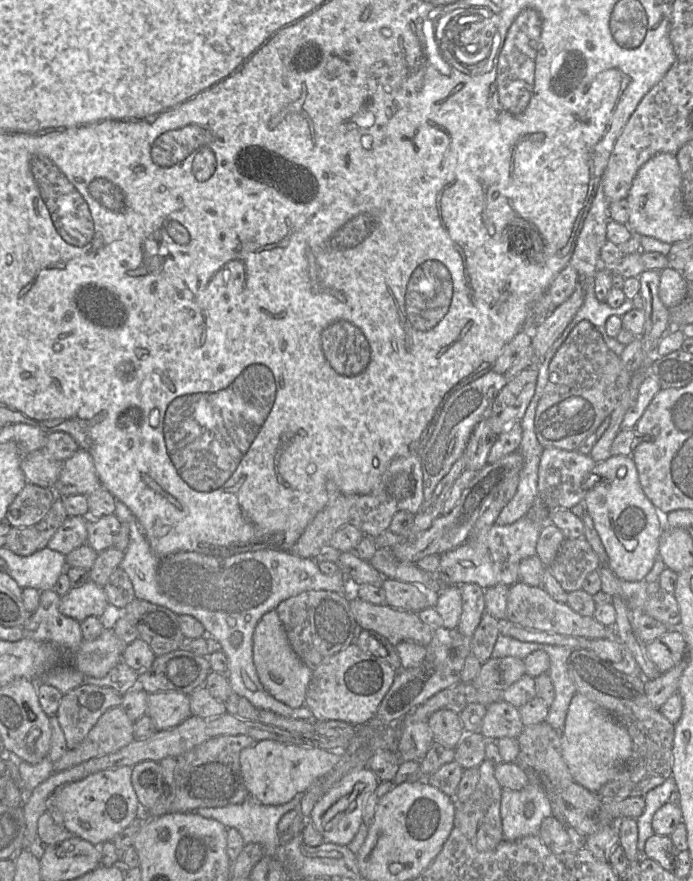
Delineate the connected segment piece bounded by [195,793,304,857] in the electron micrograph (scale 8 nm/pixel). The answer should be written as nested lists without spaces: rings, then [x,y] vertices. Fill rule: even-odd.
[[[304,793],[297,794],[291,801],[283,805],[264,805],[248,798],[240,804],[233,804],[216,808],[199,808],[195,813],[203,818],[214,819],[223,824],[226,828],[235,828],[241,834],[245,845],[250,843],[261,844],[264,854],[267,857],[274,857],[276,849],[281,844],[281,837],[278,832],[278,823],[283,815],[299,807]]]

